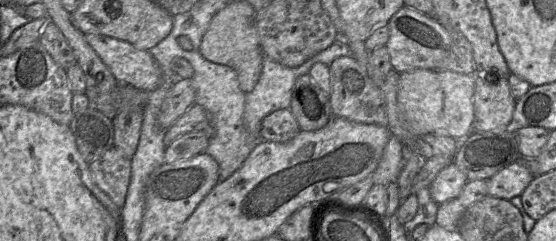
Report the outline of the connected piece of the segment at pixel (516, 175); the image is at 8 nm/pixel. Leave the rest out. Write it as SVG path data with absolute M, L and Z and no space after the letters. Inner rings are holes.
M513 162L487 181L489 196L511 200L520 196L534 179L522 164Z

